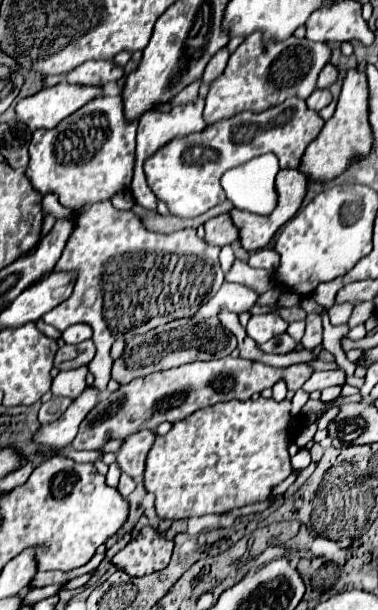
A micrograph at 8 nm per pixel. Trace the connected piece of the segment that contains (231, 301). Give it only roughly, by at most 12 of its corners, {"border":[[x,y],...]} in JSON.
{"border":[[224,283],[222,289],[198,309],[200,317],[214,317],[222,309],[248,311],[258,293]]}

